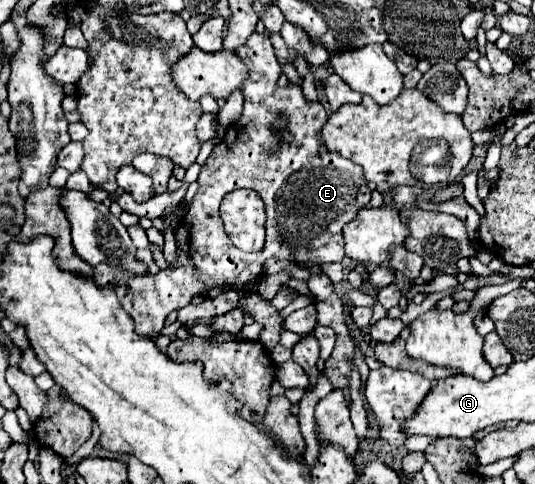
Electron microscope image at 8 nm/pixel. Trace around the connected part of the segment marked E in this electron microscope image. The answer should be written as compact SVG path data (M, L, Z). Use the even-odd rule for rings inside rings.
M254 32L254 36L236 50L236 56L248 66L248 80L242 84L244 110L240 118L228 126L224 140L204 162L198 174L200 188L194 202L176 226L174 236L180 266L160 270L156 276L146 278L130 276L126 270L118 270L116 278L112 278L112 270L106 270L106 264L94 268L96 284L116 292L120 306L134 320L134 330L150 340L160 336L166 316L190 304L196 294L218 296L236 284L258 282L264 262L268 258L284 260L284 250L294 250L292 254L298 262L342 262L342 228L370 202L370 188L366 186L362 168L338 152L330 152L322 142L320 130L328 120L324 106L320 102L308 102L300 86L290 84L280 88L276 84L280 64L270 38ZM234 188L256 190L264 200L266 244L262 252L240 252L230 244L222 228L218 208L224 194Z

